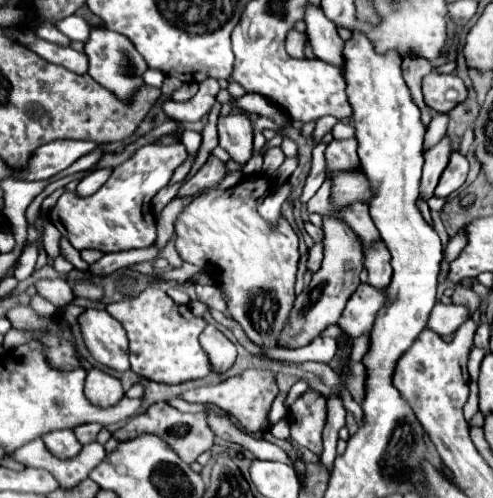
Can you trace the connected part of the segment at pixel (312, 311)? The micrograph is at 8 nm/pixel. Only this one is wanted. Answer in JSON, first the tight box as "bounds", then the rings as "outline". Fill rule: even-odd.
{"bounds":[278,216,364,350],"outline":[[[324,216],[324,240],[322,242],[326,246],[322,266],[318,272],[314,272],[310,286],[306,286],[304,292],[296,296],[296,302],[290,310],[286,326],[278,336],[280,348],[294,350],[294,348],[300,348],[302,344],[306,346],[310,344],[308,340],[314,340],[328,326],[336,324],[342,314],[342,306],[346,306],[346,298],[350,298],[350,294],[360,286],[358,274],[362,272],[364,254],[358,250],[358,242],[354,242],[354,234],[350,234],[350,230],[346,230],[346,226],[338,222],[338,218]]]}

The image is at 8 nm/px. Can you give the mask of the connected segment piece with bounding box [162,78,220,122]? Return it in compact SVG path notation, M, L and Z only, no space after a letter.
M208 78L200 84L200 90L196 92L196 96L186 102L186 104L180 104L180 102L172 102L172 100L166 100L162 104L164 112L168 118L172 120L188 120L188 122L194 122L194 120L200 120L204 114L210 112L210 108L214 106L216 102L216 94L218 94L220 86L214 78Z

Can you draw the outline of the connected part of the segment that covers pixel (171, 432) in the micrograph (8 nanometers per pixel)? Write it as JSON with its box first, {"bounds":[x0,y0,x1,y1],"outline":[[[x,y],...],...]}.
{"bounds":[112,402,214,464],"outline":[[[156,402],[152,404],[144,414],[134,416],[126,426],[122,426],[120,430],[116,430],[112,436],[120,442],[136,438],[140,434],[154,434],[158,438],[162,438],[186,464],[192,464],[202,452],[210,450],[214,446],[214,432],[206,426],[206,414],[198,412],[198,414],[182,414],[178,410],[174,410],[172,406],[168,406],[166,402]]]}

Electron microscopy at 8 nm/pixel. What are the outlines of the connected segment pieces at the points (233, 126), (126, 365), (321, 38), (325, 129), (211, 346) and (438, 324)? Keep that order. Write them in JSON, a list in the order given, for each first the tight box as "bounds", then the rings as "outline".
[{"bounds":[218,112,252,162],"outline":[[[246,112],[228,114],[218,120],[220,146],[230,152],[236,162],[248,162],[252,156],[252,122]]]},{"bounds":[78,308,130,372],"outline":[[[88,308],[84,314],[80,314],[78,322],[88,350],[100,364],[118,372],[130,370],[128,338],[116,318],[112,318],[106,310]]]},{"bounds":[304,4,344,68],"outline":[[[308,4],[304,22],[308,24],[308,38],[310,38],[310,46],[314,50],[314,54],[318,56],[318,60],[328,62],[336,68],[344,68],[344,40],[338,36],[334,22],[330,22],[320,8]]]},{"bounds":[313,116,338,143],"outline":[[[324,116],[316,122],[313,132],[313,139],[316,143],[320,143],[323,137],[330,132],[338,120],[333,116]]]},{"bounds":[200,326,236,374],"outline":[[[206,326],[200,336],[200,346],[206,350],[214,374],[224,374],[228,368],[232,368],[236,360],[236,346],[216,326]]]},{"bounds":[428,302,470,334],"outline":[[[438,302],[430,314],[430,324],[428,328],[436,334],[450,334],[458,330],[466,320],[470,318],[470,310],[462,304],[442,304]]]}]

